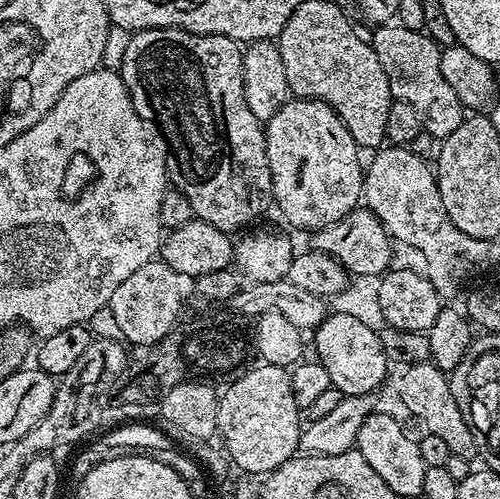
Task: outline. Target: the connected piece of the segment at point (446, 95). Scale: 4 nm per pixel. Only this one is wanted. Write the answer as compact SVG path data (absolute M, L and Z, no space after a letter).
M399 23L377 26L370 36L371 45L386 71L393 100L404 101L416 108L423 132L439 141L456 131L465 118L465 110L452 86L446 83L441 69L441 46L417 28Z

